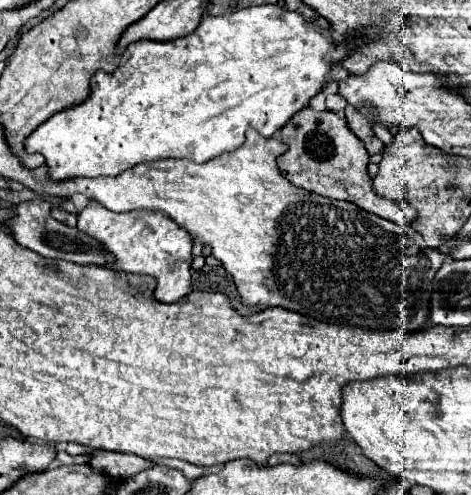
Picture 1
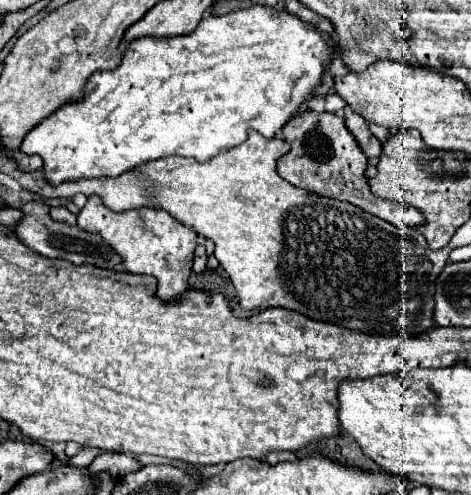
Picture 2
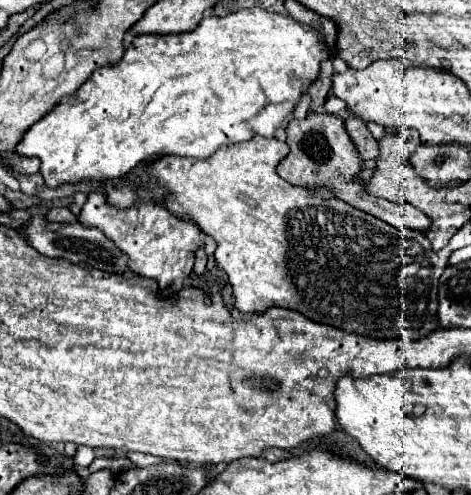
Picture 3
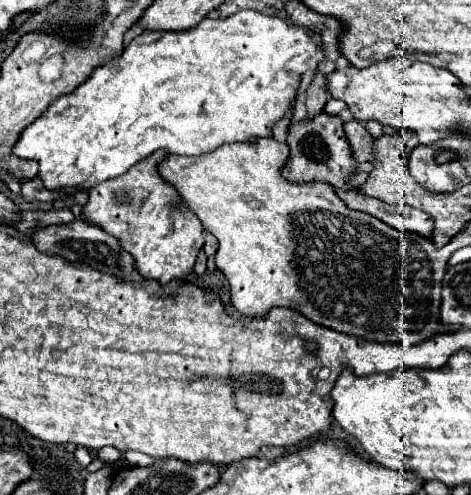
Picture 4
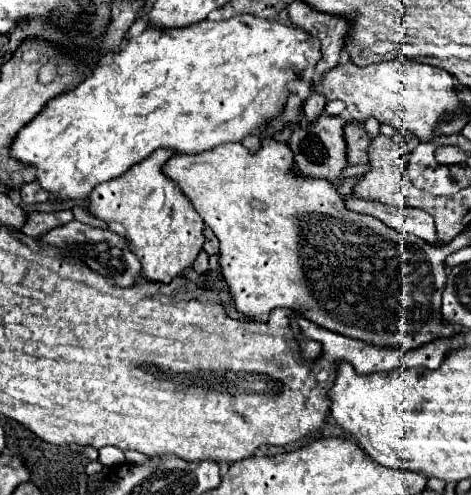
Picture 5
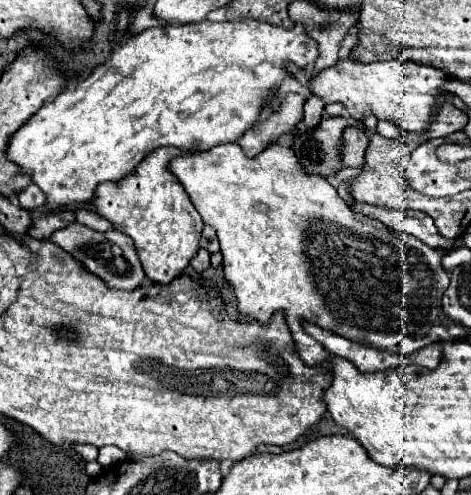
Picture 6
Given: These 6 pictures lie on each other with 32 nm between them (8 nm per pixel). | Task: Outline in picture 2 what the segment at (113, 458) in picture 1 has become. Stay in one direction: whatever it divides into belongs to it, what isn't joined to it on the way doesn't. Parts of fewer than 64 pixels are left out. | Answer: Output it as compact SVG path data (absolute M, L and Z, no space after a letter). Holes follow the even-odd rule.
M104 452L100 456L94 458L94 462L88 466L90 474L96 474L96 472L110 472L114 478L120 478L132 470L138 470L142 464L136 462L132 456L126 456L126 454L116 454L116 452Z

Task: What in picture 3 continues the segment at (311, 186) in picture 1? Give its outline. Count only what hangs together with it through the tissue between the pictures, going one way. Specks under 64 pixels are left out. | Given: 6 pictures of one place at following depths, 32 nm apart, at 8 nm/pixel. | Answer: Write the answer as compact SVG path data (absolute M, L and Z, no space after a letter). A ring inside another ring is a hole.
M308 114L304 120L290 120L288 128L288 146L290 146L290 154L286 156L284 162L280 162L278 174L288 180L290 184L296 186L328 186L332 188L332 192L344 200L346 204L368 212L396 228L402 230L418 230L418 232L426 232L430 228L430 218L420 212L414 206L408 204L392 204L388 200L380 200L376 196L370 196L368 192L364 192L364 184L358 182L358 174L362 170L362 160L350 140L350 136L346 136L344 130L344 120L340 116L334 114Z

